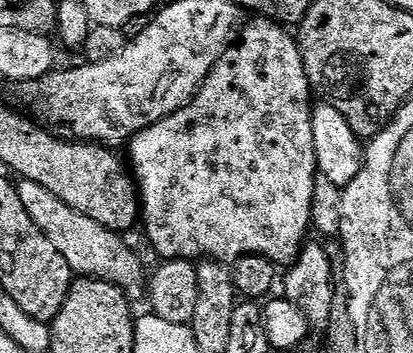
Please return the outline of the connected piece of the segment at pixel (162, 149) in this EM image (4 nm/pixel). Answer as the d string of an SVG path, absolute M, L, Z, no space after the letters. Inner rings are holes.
M254 17L251 20L250 24L247 22L241 28L240 34L237 36L237 39L239 37L238 44L236 44L236 39L233 45L227 46L226 50L222 52L218 64L210 70L202 87L194 94L194 98L176 113L136 132L128 144L128 150L130 150L128 167L138 188L142 205L140 223L143 228L146 226L146 235L150 238L151 245L162 254L163 260L188 259L194 261L199 257L205 257L210 261L233 261L241 255L263 255L265 259L272 260L276 265L289 265L297 259L299 251L304 246L307 238L307 236L305 237L306 230L308 232L311 230L313 187L319 173L316 151L312 141L310 82L306 76L297 38L282 24L273 23L270 19Z

